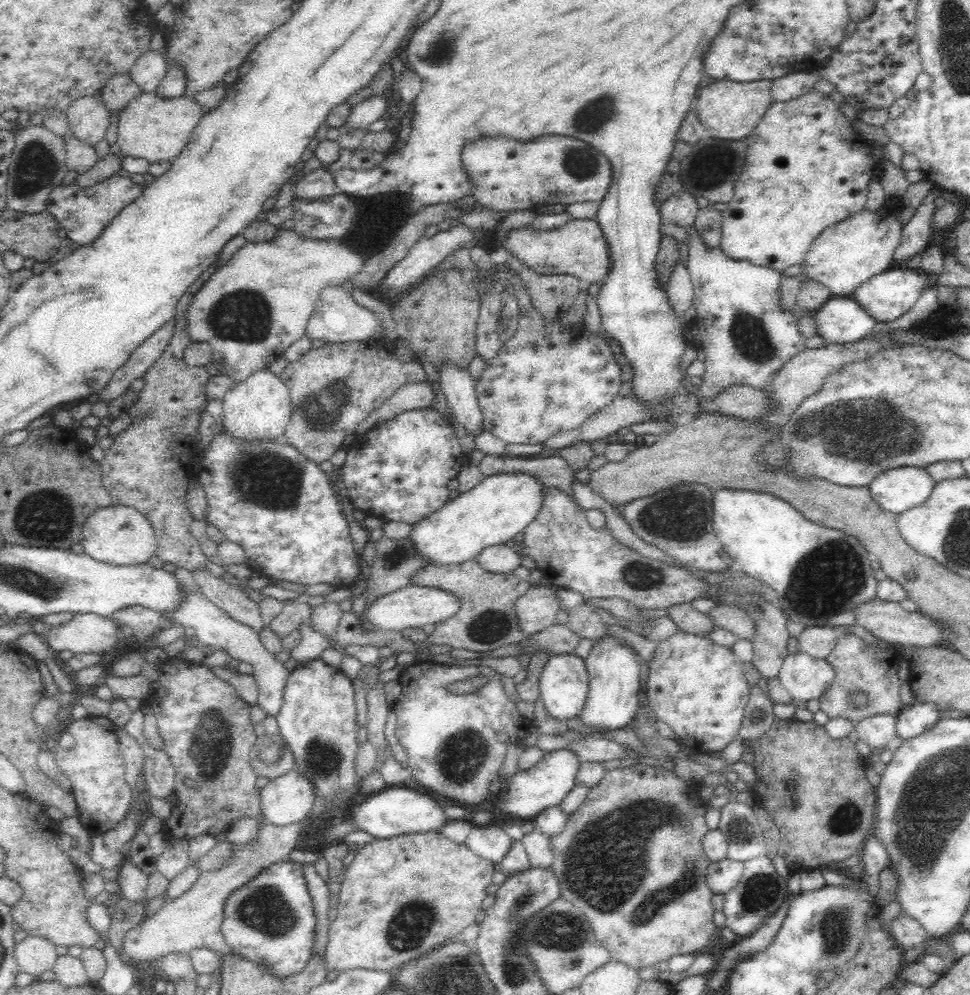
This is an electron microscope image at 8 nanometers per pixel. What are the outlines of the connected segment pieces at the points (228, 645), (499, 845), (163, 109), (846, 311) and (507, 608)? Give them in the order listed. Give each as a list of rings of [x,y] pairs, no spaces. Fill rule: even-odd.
[[[176,568],[175,575],[181,590],[183,590],[183,601],[179,604],[178,612],[165,614],[163,617],[171,620],[173,623],[182,625],[182,627],[191,627],[195,631],[198,643],[210,646],[214,651],[226,651],[231,659],[239,660],[240,663],[251,664],[255,670],[252,676],[259,689],[257,704],[262,707],[262,710],[266,712],[268,717],[276,716],[283,703],[283,695],[286,682],[289,678],[289,672],[280,662],[276,661],[273,654],[264,648],[259,634],[254,629],[232,619],[230,615],[218,608],[217,604],[212,603],[203,595],[201,588],[196,584],[189,570]]]
[[[496,826],[472,828],[465,845],[478,857],[493,863],[501,862],[510,848],[512,838]]]
[[[155,90],[140,92],[118,114],[116,144],[126,156],[146,159],[148,163],[170,161],[188,145],[196,124],[205,112],[192,97],[162,98]]]
[[[833,296],[812,315],[816,319],[816,334],[822,336],[826,345],[863,339],[877,323],[851,296]]]
[[[474,559],[448,566],[428,564],[414,572],[409,579],[412,585],[454,591],[459,598],[460,610],[451,618],[435,625],[436,630],[429,636],[432,644],[484,653],[513,643],[521,643],[526,638],[520,629],[515,602],[531,585],[529,581],[516,577],[514,571],[504,574],[491,573],[484,570]]]

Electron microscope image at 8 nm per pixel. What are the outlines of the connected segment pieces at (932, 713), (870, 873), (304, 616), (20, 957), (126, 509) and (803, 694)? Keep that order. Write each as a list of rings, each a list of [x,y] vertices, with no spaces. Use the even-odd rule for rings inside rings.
[[[914,703],[904,706],[896,715],[896,734],[902,740],[914,738],[926,732],[933,724],[940,719],[939,708],[932,703]]]
[[[872,836],[864,840],[859,854],[862,855],[861,865],[864,870],[861,881],[871,894],[876,894],[879,888],[878,875],[880,871],[890,867],[888,851],[876,837]]]
[[[304,596],[283,602],[283,612],[270,622],[270,630],[283,639],[287,634],[297,630],[302,623],[310,622],[314,609],[308,605]]]
[[[20,935],[14,949],[19,972],[32,974],[36,979],[46,970],[53,970],[58,953],[56,945],[47,938]]]
[[[100,506],[84,524],[84,553],[114,566],[136,566],[158,553],[157,540],[150,521],[131,506]]]
[[[804,652],[789,655],[777,677],[782,687],[798,703],[820,699],[834,682],[836,673],[826,659],[816,659]]]

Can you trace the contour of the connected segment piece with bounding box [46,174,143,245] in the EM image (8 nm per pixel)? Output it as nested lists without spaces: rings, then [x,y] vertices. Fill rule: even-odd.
[[[114,175],[98,182],[95,186],[82,188],[74,182],[69,186],[58,186],[50,194],[46,211],[54,216],[58,224],[64,228],[67,238],[76,244],[92,244],[104,228],[125,208],[132,205],[143,195],[143,187],[135,184],[129,177]]]

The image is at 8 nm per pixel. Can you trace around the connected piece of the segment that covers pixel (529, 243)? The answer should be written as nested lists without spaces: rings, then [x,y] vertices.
[[[595,218],[570,219],[558,228],[536,232],[532,232],[532,229],[523,226],[511,230],[509,235],[503,239],[499,237],[496,242],[498,240],[501,244],[498,248],[504,248],[507,252],[511,252],[512,256],[515,256],[520,262],[524,262],[528,268],[537,274],[573,275],[584,285],[589,286],[594,283],[602,284],[610,272],[609,246]]]

